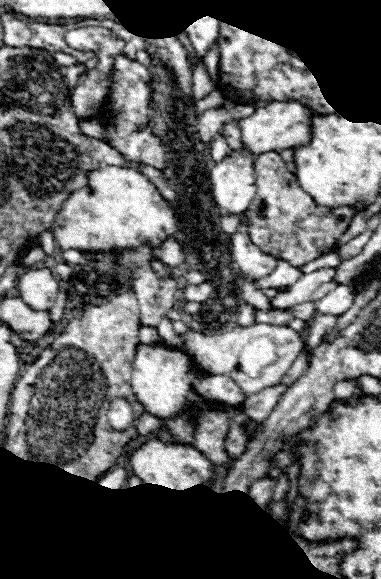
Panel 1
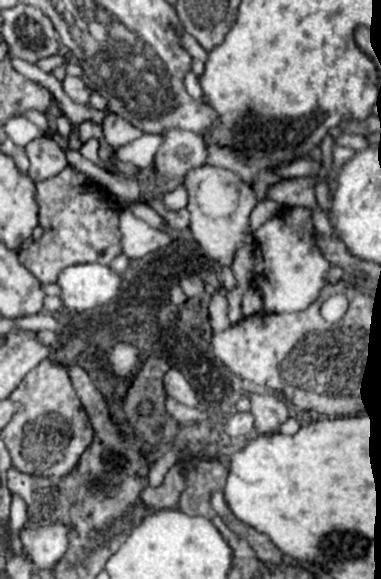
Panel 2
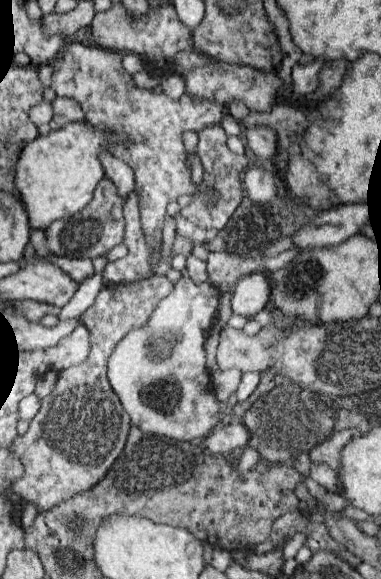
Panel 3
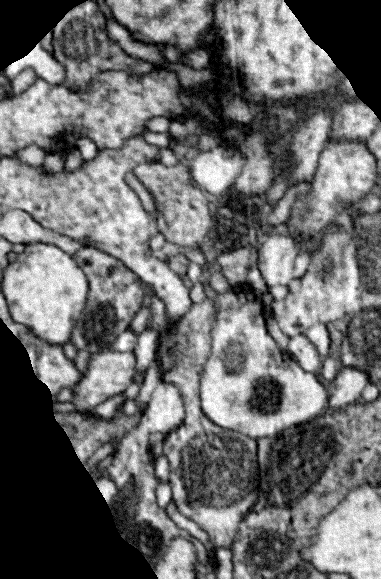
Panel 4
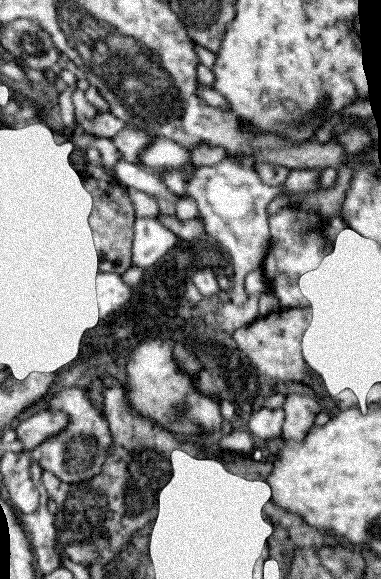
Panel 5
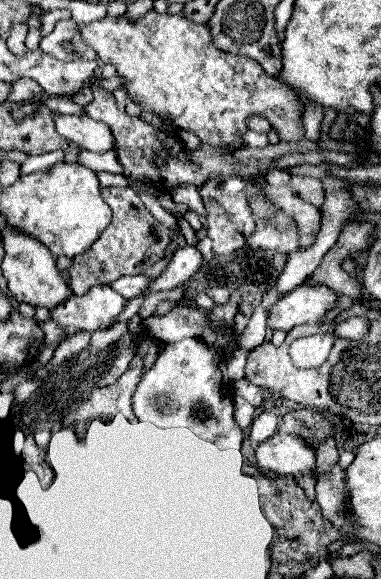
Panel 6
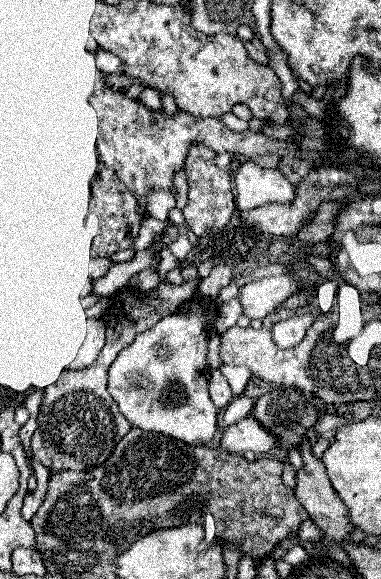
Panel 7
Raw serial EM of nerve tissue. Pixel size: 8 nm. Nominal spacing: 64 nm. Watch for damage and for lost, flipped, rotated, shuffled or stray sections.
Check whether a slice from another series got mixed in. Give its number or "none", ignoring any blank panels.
none

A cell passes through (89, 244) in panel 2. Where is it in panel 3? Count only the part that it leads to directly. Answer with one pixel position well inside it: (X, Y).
(91, 233)

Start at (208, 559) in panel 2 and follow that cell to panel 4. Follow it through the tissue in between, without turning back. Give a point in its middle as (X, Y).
(366, 537)

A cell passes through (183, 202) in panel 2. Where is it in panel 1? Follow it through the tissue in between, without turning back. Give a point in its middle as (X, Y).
(251, 294)

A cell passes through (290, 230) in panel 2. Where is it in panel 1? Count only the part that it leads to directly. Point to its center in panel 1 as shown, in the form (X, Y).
(163, 379)

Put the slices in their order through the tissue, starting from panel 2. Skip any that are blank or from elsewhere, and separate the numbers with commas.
2, 5, 1, 6, 7, 4, 3

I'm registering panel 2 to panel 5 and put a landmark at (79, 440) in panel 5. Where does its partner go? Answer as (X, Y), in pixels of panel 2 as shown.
(47, 429)

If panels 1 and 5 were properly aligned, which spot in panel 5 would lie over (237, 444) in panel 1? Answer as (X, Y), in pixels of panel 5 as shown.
(321, 179)

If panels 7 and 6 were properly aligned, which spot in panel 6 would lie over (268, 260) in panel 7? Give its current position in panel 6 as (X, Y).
(291, 278)

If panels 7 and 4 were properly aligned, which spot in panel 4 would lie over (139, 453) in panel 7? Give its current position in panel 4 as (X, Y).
(278, 458)

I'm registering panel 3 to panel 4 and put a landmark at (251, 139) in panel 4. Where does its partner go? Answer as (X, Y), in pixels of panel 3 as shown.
(308, 182)

